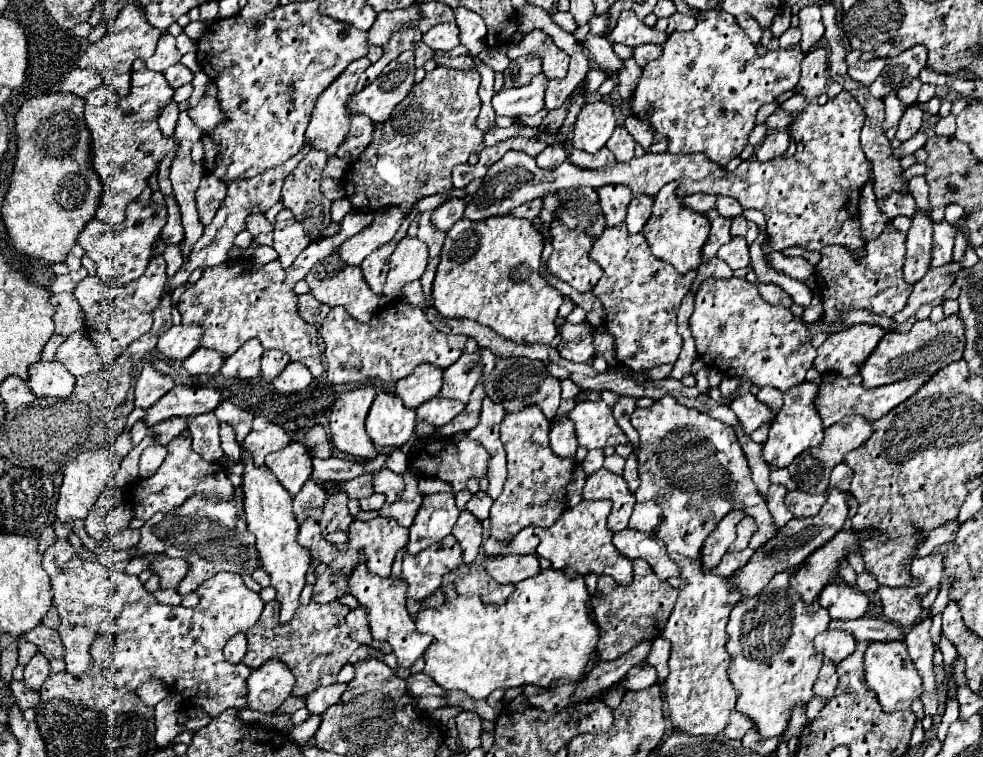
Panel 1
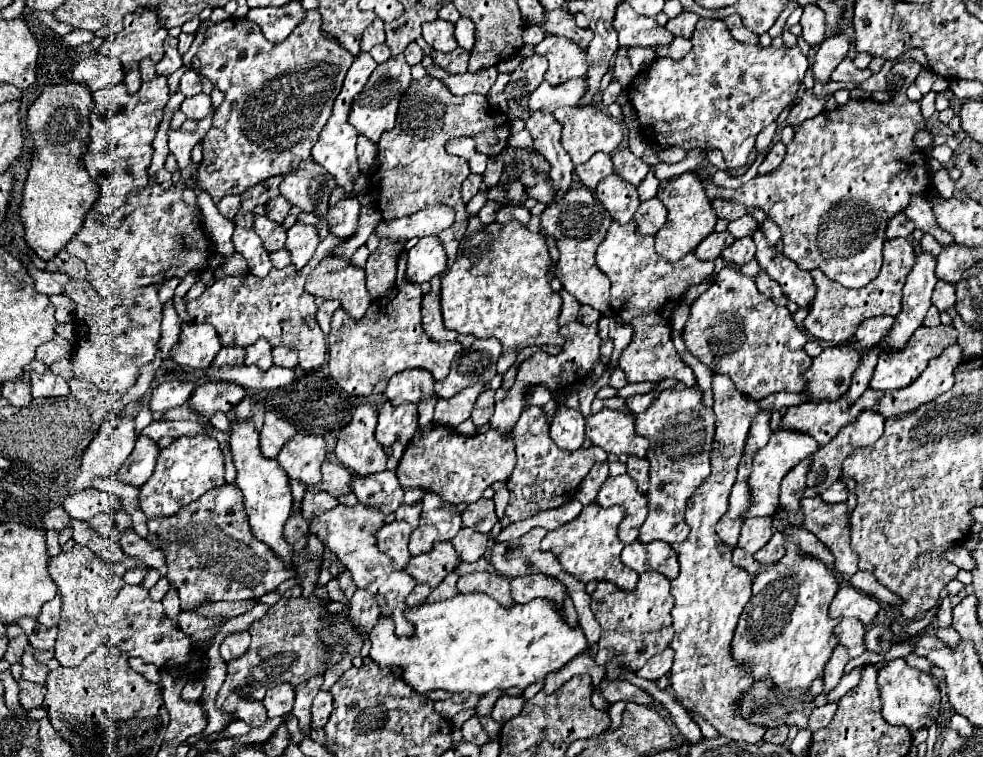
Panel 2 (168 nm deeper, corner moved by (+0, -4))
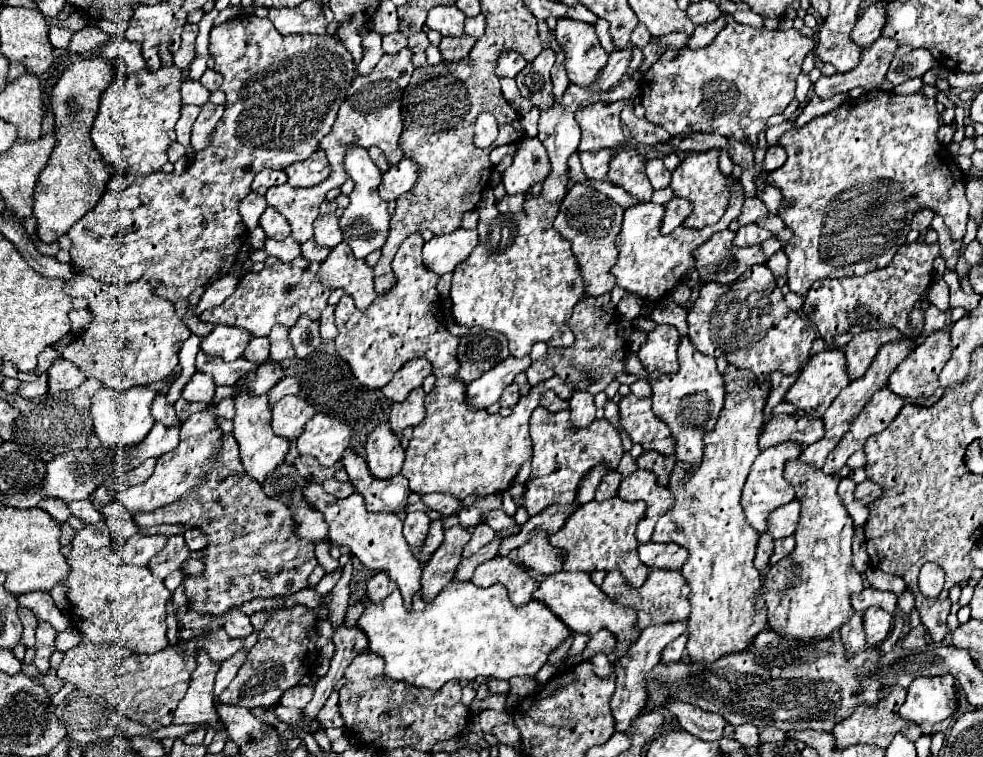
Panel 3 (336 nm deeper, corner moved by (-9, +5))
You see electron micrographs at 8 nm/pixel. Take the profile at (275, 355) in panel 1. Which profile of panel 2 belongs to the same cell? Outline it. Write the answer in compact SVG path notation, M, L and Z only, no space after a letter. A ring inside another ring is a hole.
M276 346L272 350L272 358L274 358L274 364L276 366L282 366L282 368L296 368L298 366L296 350L286 348L286 346Z

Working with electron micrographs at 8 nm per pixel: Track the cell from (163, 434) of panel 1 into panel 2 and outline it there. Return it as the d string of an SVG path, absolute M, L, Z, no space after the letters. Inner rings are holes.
M140 436L138 442L136 442L134 452L124 462L120 472L116 474L116 480L140 488L152 476L158 452L160 452L160 448L156 446L156 442L152 442L146 436Z

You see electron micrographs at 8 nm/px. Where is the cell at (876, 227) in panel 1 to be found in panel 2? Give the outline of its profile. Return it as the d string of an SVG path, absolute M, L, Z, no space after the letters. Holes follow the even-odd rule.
M897 214L892 218L892 222L886 230L886 236L888 238L906 238L912 232L914 232L914 224L904 214Z

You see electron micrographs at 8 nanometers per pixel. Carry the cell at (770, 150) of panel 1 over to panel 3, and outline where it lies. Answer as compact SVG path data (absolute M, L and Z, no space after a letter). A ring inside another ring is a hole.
M773 145L773 147L769 147L767 153L765 153L763 169L767 169L767 171L775 171L775 169L779 169L779 167L785 163L785 159L787 159L785 149L783 149L781 145Z

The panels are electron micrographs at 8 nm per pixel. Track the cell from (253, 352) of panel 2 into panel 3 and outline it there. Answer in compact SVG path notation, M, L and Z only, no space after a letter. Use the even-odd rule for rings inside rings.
M275 325L269 333L269 341L271 341L271 349L269 349L269 359L277 361L277 363L283 363L283 361L289 361L295 357L295 351L289 343L289 327L281 327L281 325Z

